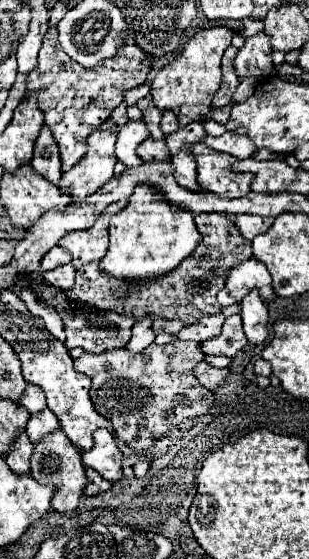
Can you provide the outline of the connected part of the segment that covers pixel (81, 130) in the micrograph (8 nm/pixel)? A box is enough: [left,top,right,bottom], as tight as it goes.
[27,29,151,171]

